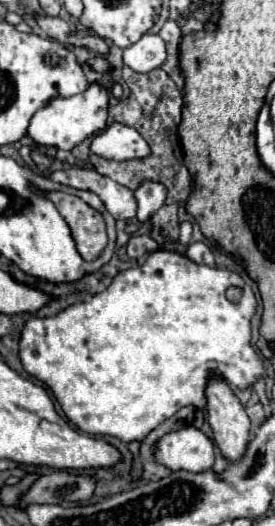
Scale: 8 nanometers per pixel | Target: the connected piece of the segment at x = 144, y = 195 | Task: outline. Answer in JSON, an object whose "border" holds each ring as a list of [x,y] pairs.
{"border":[[[141,183],[141,187],[135,191],[139,209],[137,209],[137,219],[139,223],[145,223],[151,219],[151,215],[165,203],[167,189],[161,183]]]}

